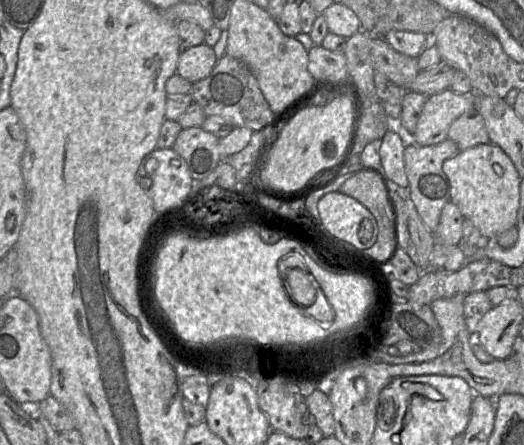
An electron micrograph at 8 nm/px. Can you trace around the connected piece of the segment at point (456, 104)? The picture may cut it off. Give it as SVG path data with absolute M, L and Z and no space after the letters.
M451 89L427 97L415 133L407 137L410 142L430 146L448 139L454 120L475 108L475 94L457 94Z

